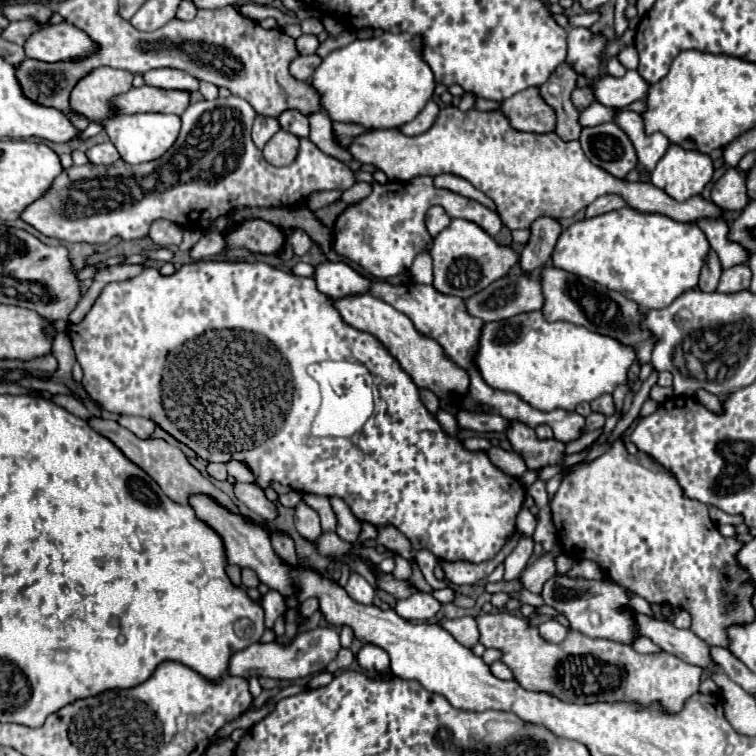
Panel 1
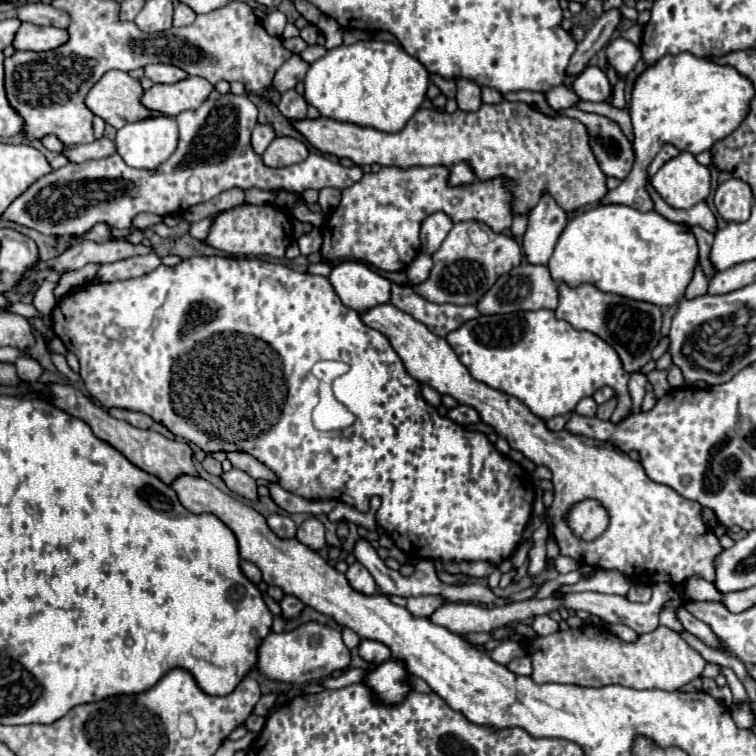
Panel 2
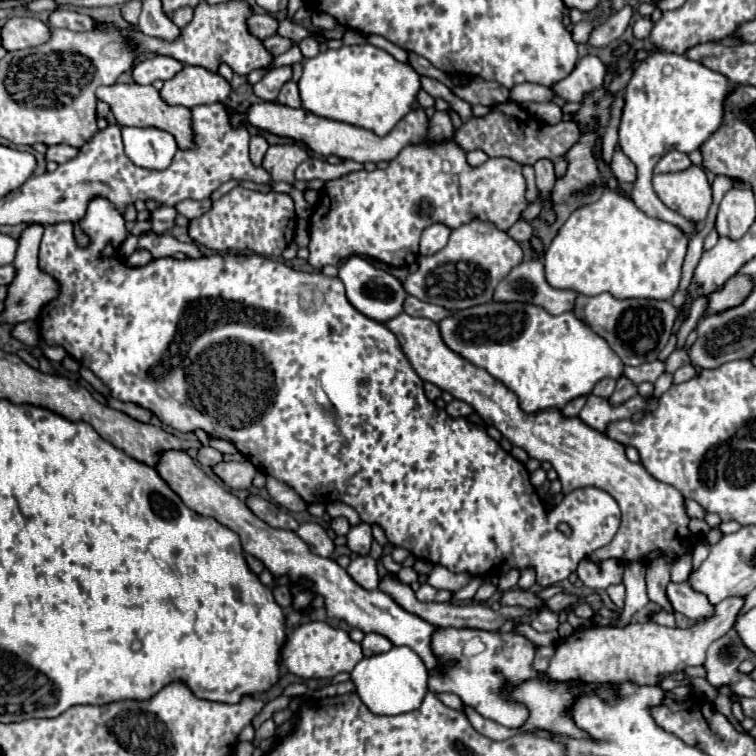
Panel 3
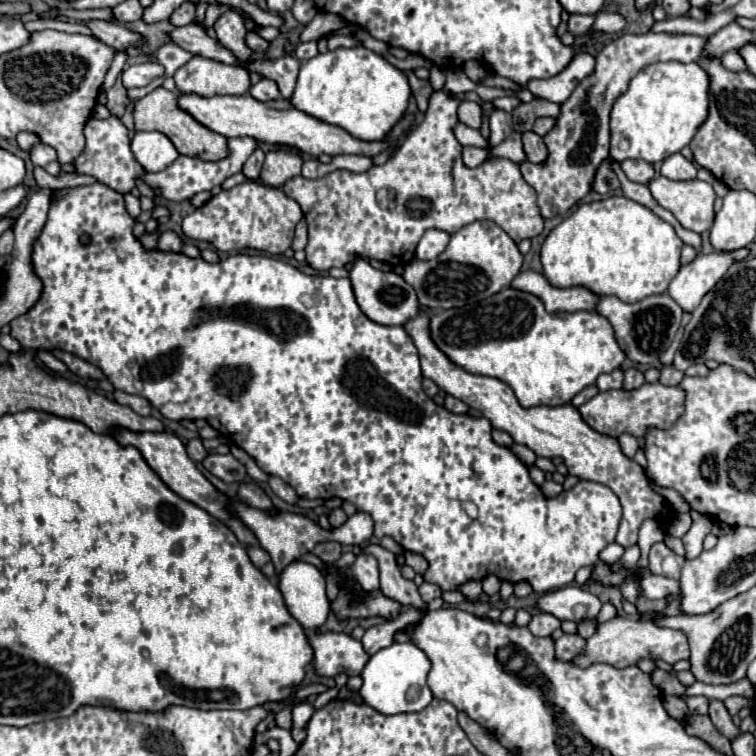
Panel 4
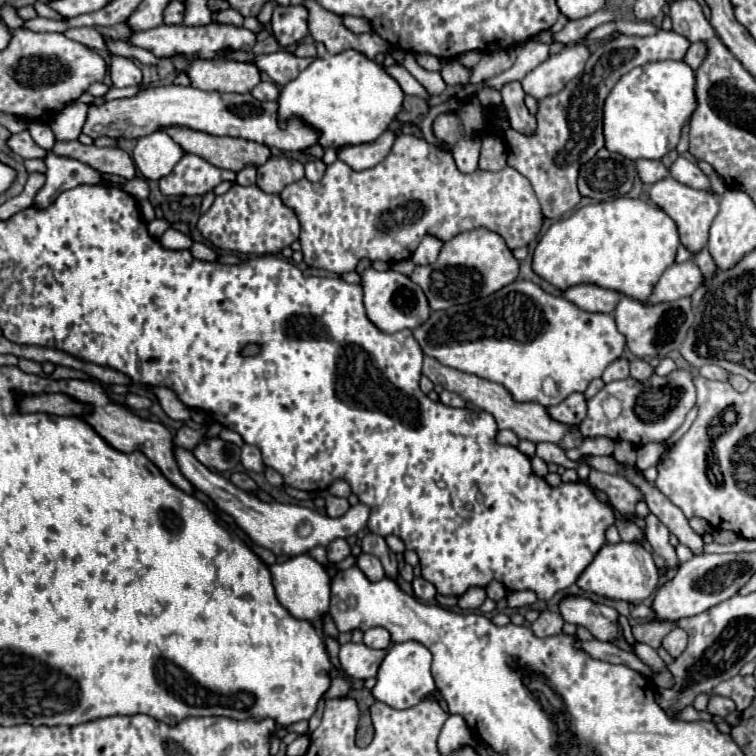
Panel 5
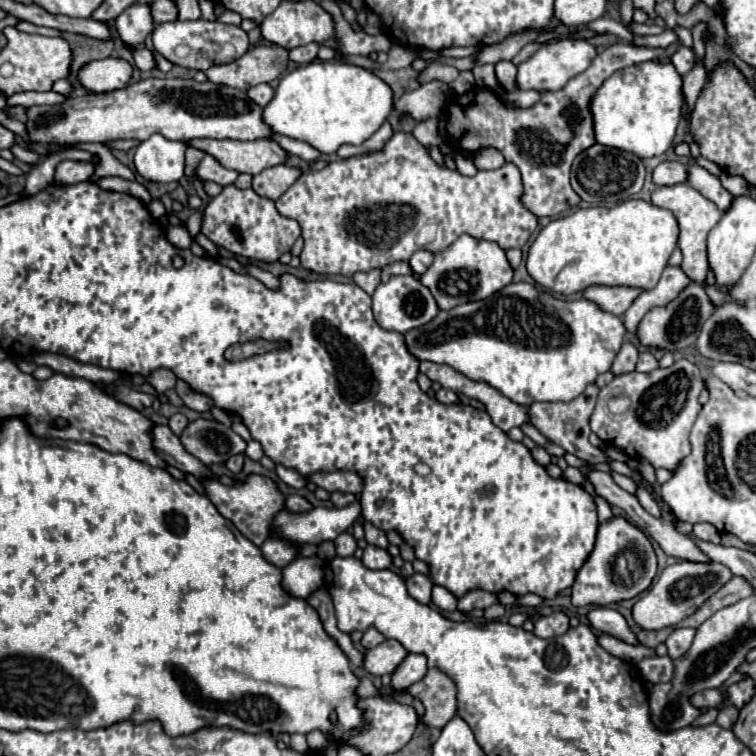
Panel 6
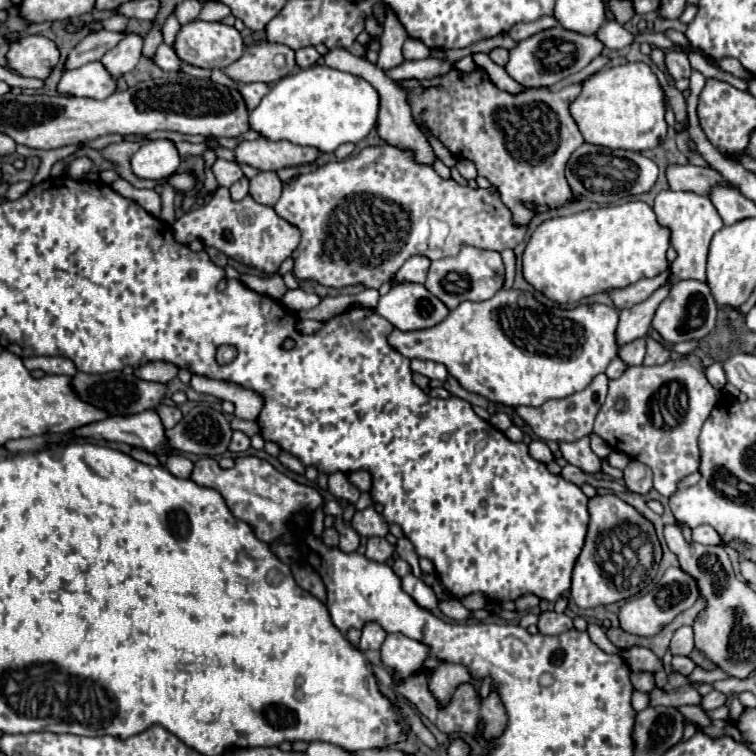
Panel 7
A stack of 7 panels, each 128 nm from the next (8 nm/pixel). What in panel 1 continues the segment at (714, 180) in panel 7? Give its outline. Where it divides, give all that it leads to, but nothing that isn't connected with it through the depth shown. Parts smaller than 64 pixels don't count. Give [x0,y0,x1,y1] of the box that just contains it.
[580,124,638,178]

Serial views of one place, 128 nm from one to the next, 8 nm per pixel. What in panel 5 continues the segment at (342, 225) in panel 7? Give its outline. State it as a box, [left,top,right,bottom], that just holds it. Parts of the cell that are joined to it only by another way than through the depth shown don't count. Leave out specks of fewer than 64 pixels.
[280,134,544,272]

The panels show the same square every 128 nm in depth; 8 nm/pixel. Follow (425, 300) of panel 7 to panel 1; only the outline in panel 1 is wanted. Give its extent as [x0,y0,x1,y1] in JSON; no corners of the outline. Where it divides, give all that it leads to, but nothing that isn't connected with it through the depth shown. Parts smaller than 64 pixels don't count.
[312,260,370,298]

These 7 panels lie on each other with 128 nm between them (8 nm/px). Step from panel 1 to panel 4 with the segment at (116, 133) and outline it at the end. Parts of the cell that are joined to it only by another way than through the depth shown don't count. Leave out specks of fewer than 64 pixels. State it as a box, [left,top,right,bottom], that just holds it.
[130,132,178,172]

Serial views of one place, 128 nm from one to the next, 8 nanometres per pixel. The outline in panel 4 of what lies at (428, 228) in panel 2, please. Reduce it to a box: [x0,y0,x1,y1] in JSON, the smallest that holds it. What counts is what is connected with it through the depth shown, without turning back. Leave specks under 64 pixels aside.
[416,230,450,260]

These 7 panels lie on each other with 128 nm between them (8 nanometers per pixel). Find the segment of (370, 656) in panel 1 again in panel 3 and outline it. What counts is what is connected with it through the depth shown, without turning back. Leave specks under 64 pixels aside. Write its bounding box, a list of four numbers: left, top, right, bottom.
[362,634,392,656]

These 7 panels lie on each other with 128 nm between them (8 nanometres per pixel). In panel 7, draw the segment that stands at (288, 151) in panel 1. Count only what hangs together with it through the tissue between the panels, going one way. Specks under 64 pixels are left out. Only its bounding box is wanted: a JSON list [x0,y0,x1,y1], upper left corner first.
[250,172,282,206]

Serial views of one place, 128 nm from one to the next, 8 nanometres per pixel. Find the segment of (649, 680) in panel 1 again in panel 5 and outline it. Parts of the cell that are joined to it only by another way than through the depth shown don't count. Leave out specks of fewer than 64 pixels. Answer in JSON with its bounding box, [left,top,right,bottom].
[662,628,688,658]

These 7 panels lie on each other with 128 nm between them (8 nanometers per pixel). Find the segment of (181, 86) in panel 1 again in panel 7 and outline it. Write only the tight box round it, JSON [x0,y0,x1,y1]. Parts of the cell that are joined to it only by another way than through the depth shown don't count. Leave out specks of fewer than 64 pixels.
[58,62,118,100]

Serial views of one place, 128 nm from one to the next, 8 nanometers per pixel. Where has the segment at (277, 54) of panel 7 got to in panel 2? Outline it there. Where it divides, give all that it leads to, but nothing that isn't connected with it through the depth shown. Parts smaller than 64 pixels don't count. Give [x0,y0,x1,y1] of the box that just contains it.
[140,76,214,116]

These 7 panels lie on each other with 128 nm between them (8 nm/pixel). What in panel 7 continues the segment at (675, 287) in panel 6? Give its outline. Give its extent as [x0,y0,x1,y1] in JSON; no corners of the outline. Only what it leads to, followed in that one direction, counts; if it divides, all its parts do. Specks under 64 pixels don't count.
[616,278,672,346]

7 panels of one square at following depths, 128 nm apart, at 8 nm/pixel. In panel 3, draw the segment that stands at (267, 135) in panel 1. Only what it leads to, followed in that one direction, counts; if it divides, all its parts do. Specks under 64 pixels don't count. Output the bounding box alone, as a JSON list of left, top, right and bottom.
[250,136,268,166]

